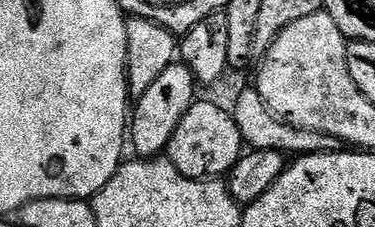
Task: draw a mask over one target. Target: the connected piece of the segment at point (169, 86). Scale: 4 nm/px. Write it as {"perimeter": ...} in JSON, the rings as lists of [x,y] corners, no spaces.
{"perimeter":[[[175,63],[170,65],[161,75],[156,75],[156,83],[144,91],[133,102],[132,116],[128,121],[128,145],[135,149],[142,159],[158,159],[165,154],[172,135],[176,135],[176,127],[180,127],[180,119],[188,112],[196,100],[196,82],[192,71],[186,65]]]}

